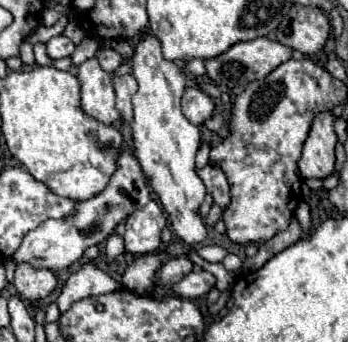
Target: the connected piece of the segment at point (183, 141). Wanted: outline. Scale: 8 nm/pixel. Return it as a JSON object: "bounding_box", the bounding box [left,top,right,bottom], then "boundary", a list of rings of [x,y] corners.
{"bounding_box":[131,32,207,246],"boundary":[[[145,32],[135,44],[133,76],[139,82],[139,90],[133,96],[135,116],[131,122],[135,154],[163,208],[169,212],[177,238],[187,246],[201,244],[207,238],[203,218],[199,216],[199,206],[205,198],[205,186],[195,172],[195,154],[201,144],[201,134],[199,128],[183,116],[179,106],[185,90],[183,74],[175,62],[163,58],[159,40]]]}

